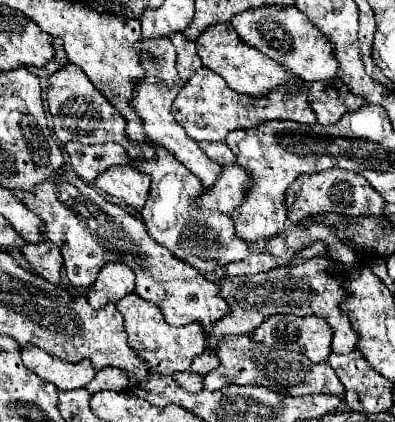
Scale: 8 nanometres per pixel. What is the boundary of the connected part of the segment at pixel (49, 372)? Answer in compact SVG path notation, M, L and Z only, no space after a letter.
M27 344L21 348L21 358L31 372L35 372L39 378L53 382L59 390L83 388L95 376L95 368L89 358L83 358L83 360L71 364L69 360L51 356L49 352L45 352L33 344Z

